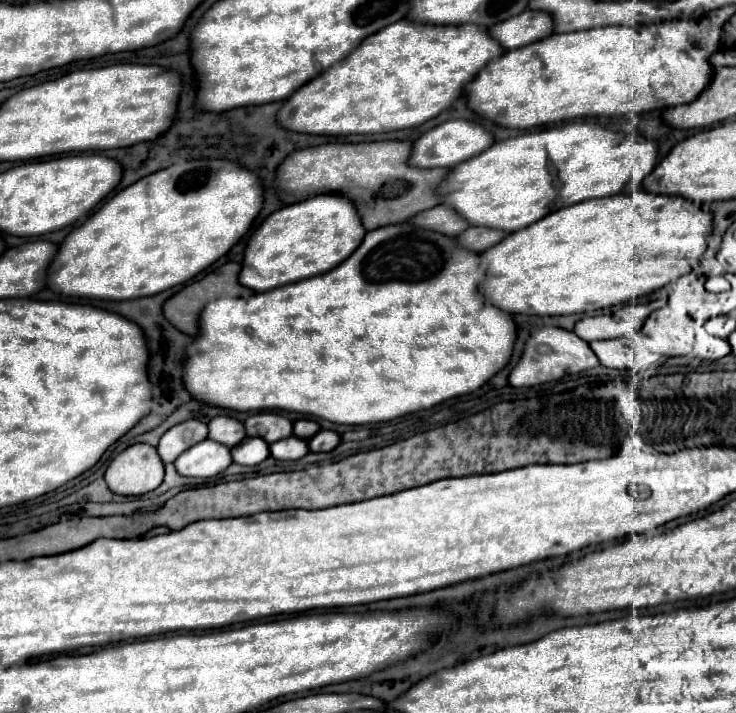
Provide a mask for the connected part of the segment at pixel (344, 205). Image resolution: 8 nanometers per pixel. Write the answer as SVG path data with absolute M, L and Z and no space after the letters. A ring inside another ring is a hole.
M319 195L301 203L287 205L271 213L251 235L239 283L255 291L269 291L287 283L303 281L331 271L347 259L365 237L359 211L343 195Z

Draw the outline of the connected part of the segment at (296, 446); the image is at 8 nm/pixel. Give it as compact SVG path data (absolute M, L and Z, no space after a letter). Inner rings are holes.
M295 435L281 439L279 443L271 443L271 457L281 459L281 461L297 461L309 453L307 441L299 439Z

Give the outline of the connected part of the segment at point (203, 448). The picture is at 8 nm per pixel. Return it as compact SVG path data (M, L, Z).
M203 439L203 443L197 443L179 455L175 467L185 477L213 477L223 473L231 463L229 447L223 447L213 439Z

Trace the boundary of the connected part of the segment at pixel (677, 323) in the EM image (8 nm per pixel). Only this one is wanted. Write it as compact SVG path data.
M665 309L653 311L645 325L641 327L641 335L647 347L665 357L689 355L695 345L695 329L691 317L673 319L665 315Z

